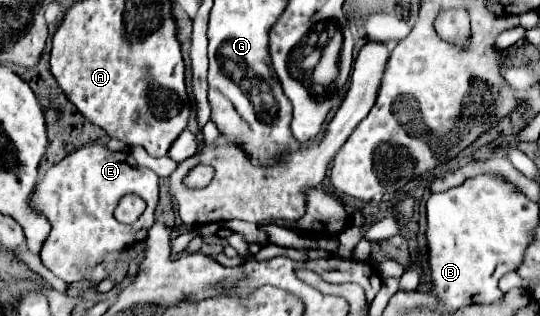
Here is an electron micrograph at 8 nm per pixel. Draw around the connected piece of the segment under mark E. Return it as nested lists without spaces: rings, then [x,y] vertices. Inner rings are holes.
[[[84,145],[40,177],[32,203],[52,225],[40,249],[42,265],[66,283],[74,283],[82,279],[82,263],[94,267],[106,251],[128,249],[146,239],[158,203],[158,179],[154,171],[138,167],[126,151],[108,151],[104,145]],[[126,193],[136,193],[146,201],[146,211],[132,225],[122,225],[112,215],[118,199]]]

